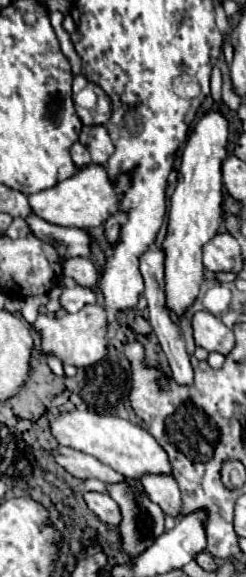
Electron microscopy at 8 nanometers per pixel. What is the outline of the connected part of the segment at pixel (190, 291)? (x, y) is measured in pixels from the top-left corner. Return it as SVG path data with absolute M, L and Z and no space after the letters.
M219 110L205 112L189 136L179 168L179 182L171 196L169 208L169 226L167 238L163 242L165 250L165 290L167 290L167 308L175 314L183 314L199 294L203 282L203 262L201 248L209 242L221 224L221 202L223 202L223 182L221 182L221 164L227 158L229 142L229 122Z

